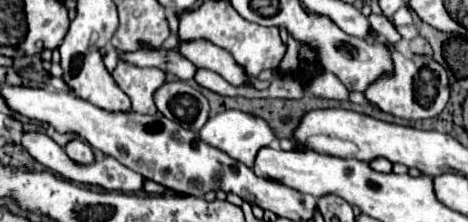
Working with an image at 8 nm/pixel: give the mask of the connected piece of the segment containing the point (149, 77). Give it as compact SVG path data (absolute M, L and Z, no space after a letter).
M121 59L111 75L117 81L117 85L127 93L127 97L131 99L133 111L147 113L147 115L157 113L153 95L167 81L167 77L161 69L141 69L141 67L135 67Z

